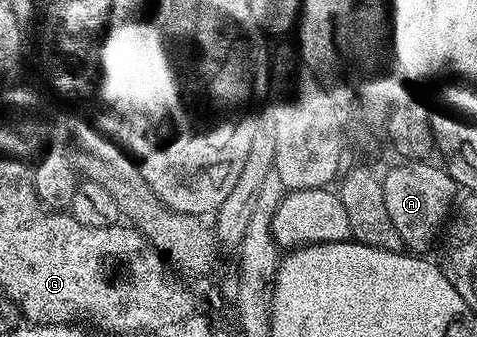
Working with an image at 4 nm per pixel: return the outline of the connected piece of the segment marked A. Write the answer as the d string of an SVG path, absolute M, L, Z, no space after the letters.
M402 161L382 177L382 193L390 221L401 235L404 247L415 254L426 253L438 241L446 225L459 187L444 167L431 165L430 161Z

